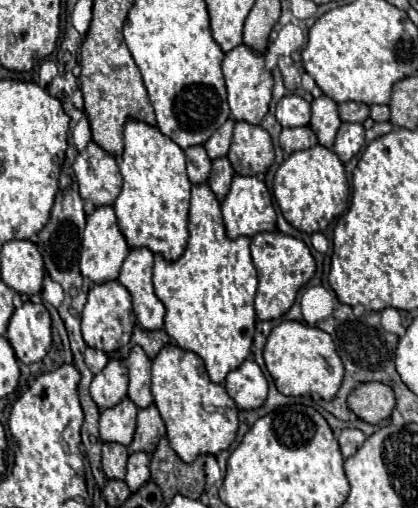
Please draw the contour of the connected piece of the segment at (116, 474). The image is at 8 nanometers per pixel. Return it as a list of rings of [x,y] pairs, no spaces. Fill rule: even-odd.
[[[104,443],[102,445],[102,469],[108,479],[124,479],[128,463],[128,451],[124,445],[118,443]]]

